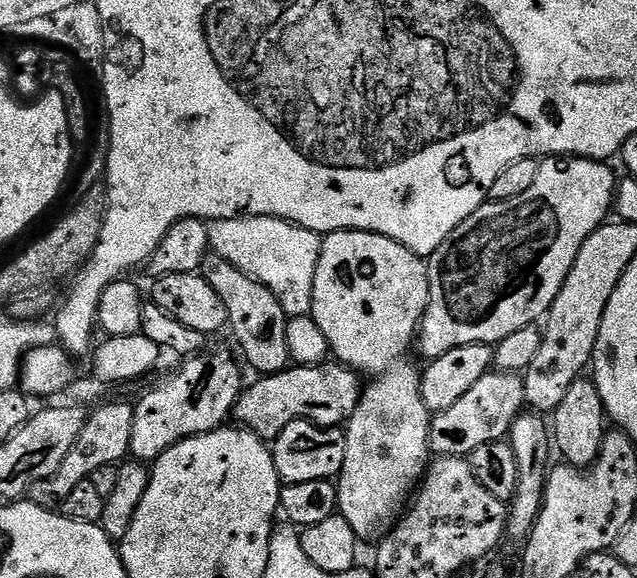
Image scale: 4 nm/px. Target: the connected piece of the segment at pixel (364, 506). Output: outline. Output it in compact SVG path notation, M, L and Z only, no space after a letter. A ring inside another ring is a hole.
M342 229L339 233L328 233L322 237L320 263L316 263L316 283L312 287L310 317L324 333L329 352L334 357L338 356L335 358L341 364L359 375L367 373L370 376L356 411L344 426L344 467L336 478L338 513L348 519L352 531L356 531L362 543L377 543L394 530L428 468L432 414L422 398L419 366L410 365L406 356L410 353L410 344L413 341L415 344L429 302L430 270L427 262L406 245L379 233L361 233L358 229Z

